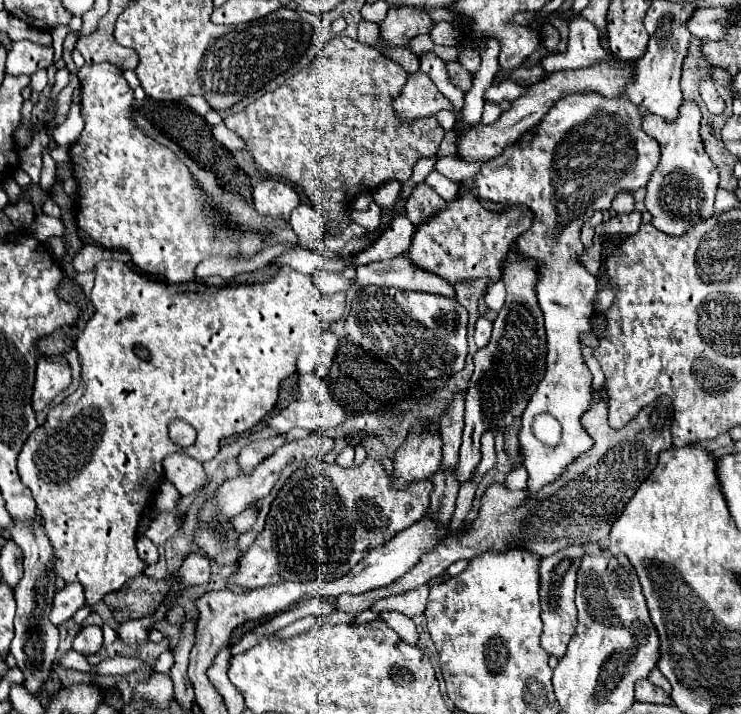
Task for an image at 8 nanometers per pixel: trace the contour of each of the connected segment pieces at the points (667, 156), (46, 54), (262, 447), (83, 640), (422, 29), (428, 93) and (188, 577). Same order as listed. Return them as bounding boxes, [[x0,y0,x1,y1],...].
[[641,99,719,235],[7,41,53,75],[239,437,285,473],[73,625,103,655],[379,5,431,45],[395,71,453,119],[179,555,209,585]]

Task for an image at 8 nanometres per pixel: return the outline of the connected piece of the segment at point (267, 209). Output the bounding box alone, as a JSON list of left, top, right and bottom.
[253,179,300,219]

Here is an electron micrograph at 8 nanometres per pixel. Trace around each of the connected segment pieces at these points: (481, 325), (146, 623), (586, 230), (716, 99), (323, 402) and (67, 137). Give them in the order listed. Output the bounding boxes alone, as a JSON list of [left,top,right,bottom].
[[475,317,491,349],[117,619,153,645],[581,211,603,247],[699,77,725,113],[269,373,349,433],[53,103,83,145]]

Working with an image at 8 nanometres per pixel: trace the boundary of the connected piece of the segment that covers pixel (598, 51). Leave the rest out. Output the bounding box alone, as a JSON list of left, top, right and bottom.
[541,17,611,73]

